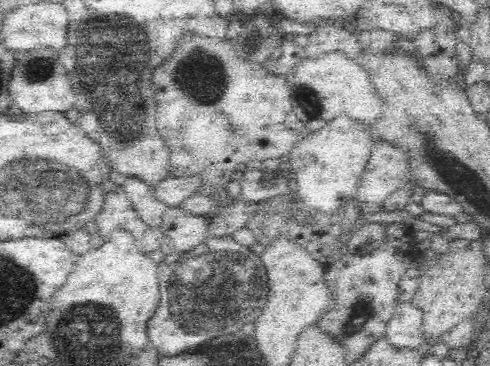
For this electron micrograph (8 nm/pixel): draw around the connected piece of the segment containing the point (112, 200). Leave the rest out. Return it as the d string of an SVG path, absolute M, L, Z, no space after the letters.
M122 186L116 191L108 192L106 201L96 219L97 233L105 243L112 237L114 231L126 231L137 242L140 241L147 227L134 212L133 205L129 202Z

